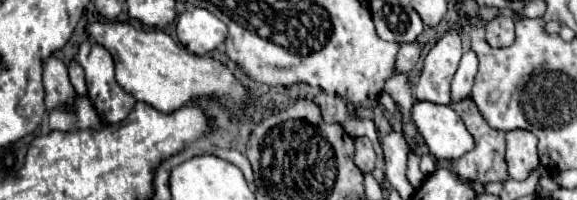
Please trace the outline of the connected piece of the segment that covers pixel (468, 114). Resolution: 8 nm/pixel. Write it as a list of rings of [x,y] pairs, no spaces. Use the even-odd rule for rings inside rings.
[[[459,101],[459,103],[451,103],[451,109],[465,121],[469,133],[475,137],[475,149],[465,153],[463,157],[453,161],[453,173],[457,173],[463,181],[477,181],[477,183],[493,183],[493,181],[505,181],[509,177],[507,173],[507,163],[505,163],[505,133],[491,129],[487,125],[487,121],[481,117],[481,113],[477,111],[473,101]]]

